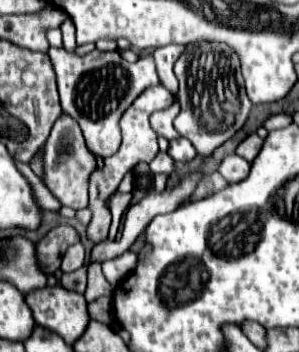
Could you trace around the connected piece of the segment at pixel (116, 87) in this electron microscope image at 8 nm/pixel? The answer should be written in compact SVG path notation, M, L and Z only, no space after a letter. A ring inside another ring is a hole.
M99 40L95 45L95 50L85 56L69 54L69 50L65 48L49 48L47 54L57 72L63 112L79 122L83 136L87 140L87 148L93 154L105 158L117 152L121 144L121 130L119 130L121 114L133 104L133 100L147 86L159 84L159 78L151 56L141 56L137 62L127 62L119 56L119 52L111 52L109 56L105 56L105 52L117 49L116 41ZM107 74L109 74L109 84L107 84Z

